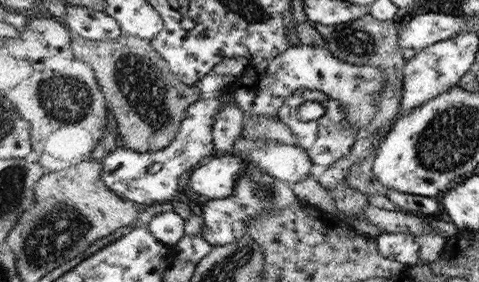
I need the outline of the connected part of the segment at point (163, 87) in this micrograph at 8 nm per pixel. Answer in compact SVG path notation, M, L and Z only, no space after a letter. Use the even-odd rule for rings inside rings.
M132 34L94 39L75 36L73 49L97 71L115 120L114 130L120 131L130 150L154 153L168 149L180 134L188 109L204 98L198 85L186 84L179 78L152 40Z

